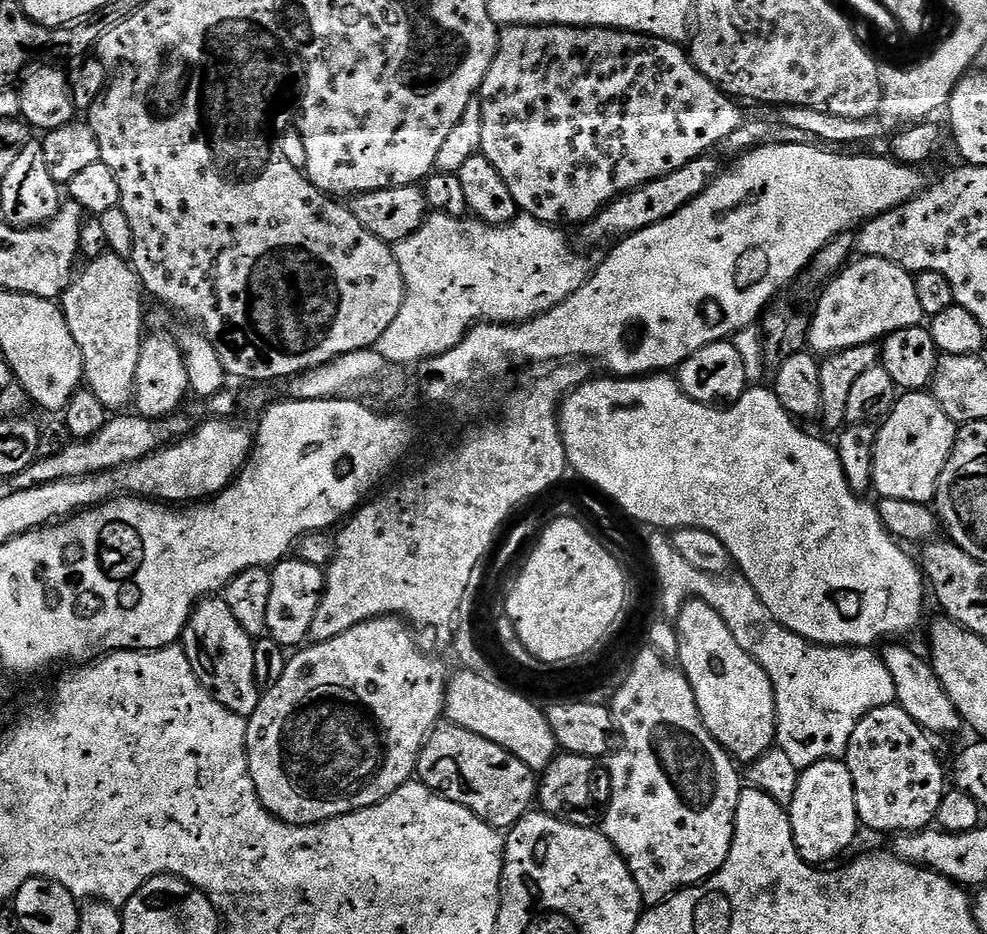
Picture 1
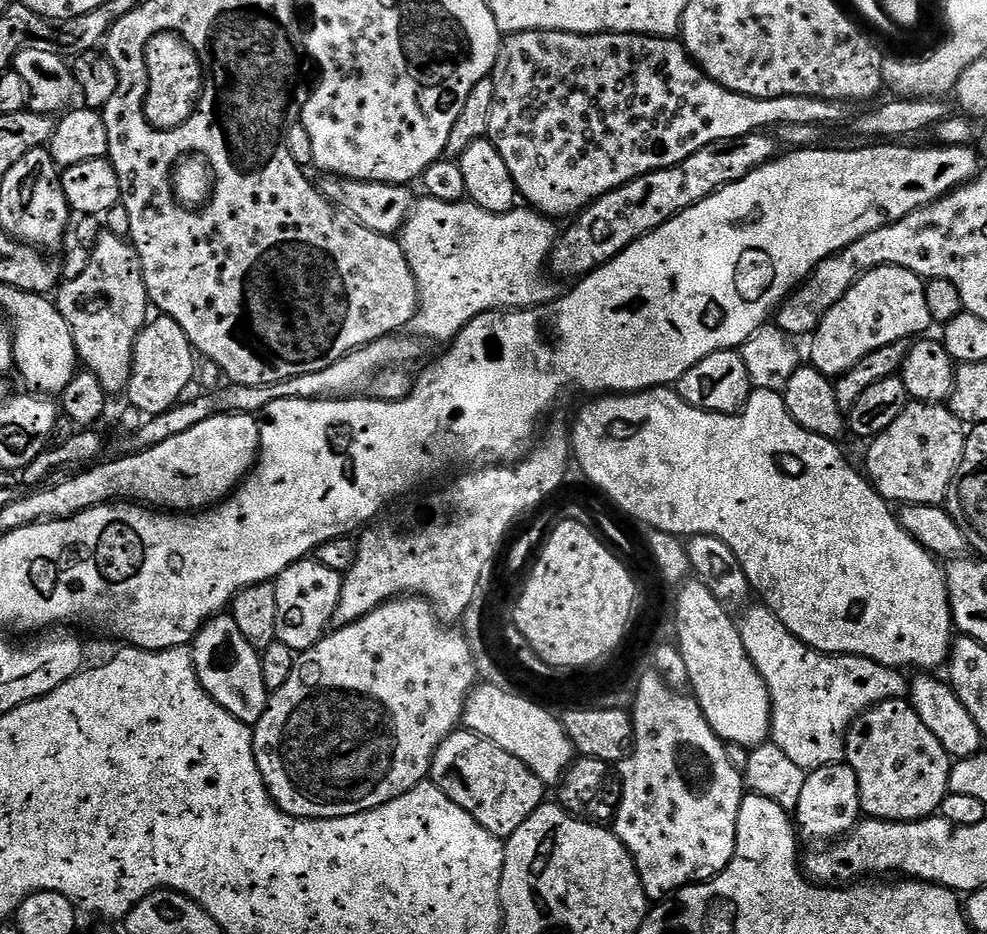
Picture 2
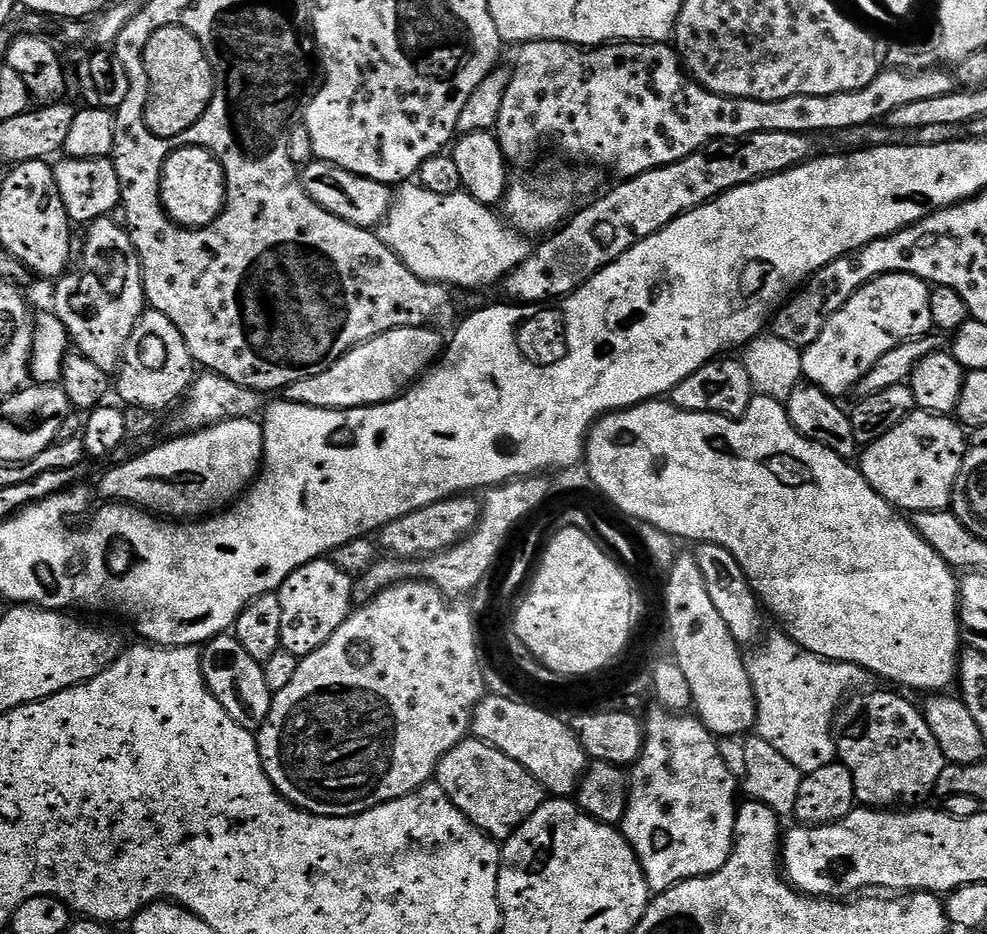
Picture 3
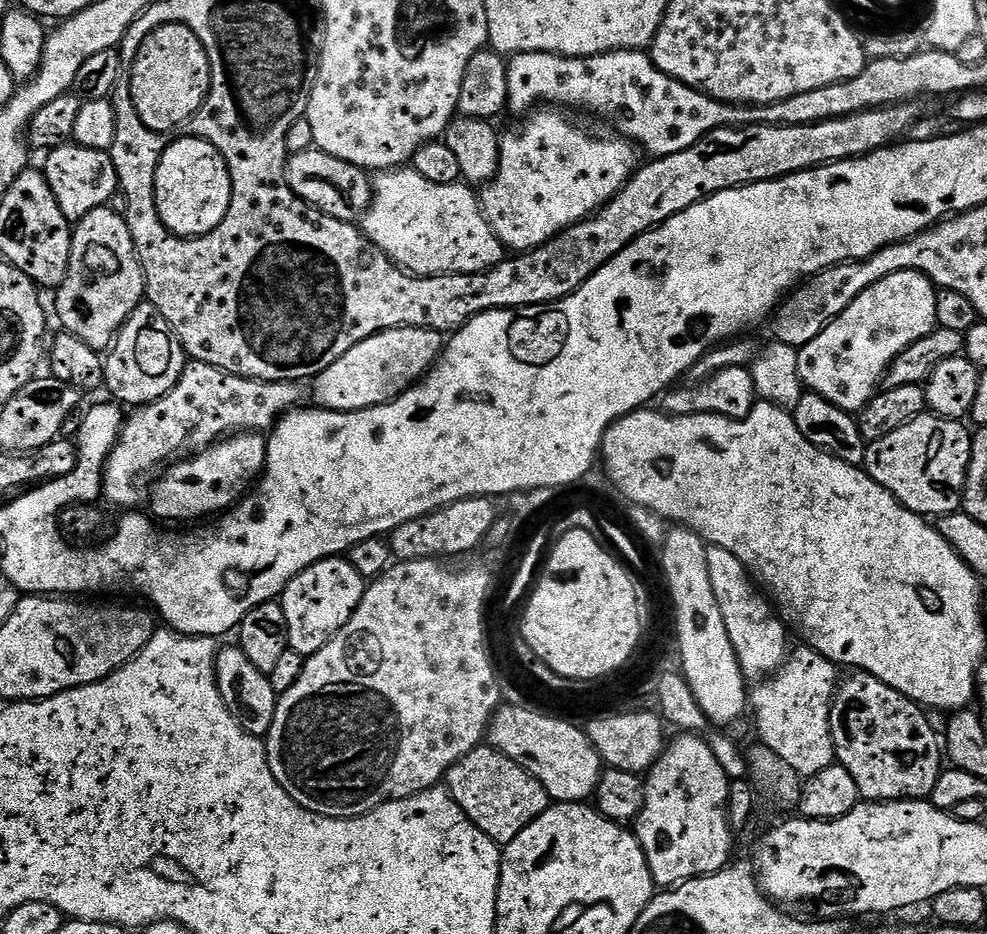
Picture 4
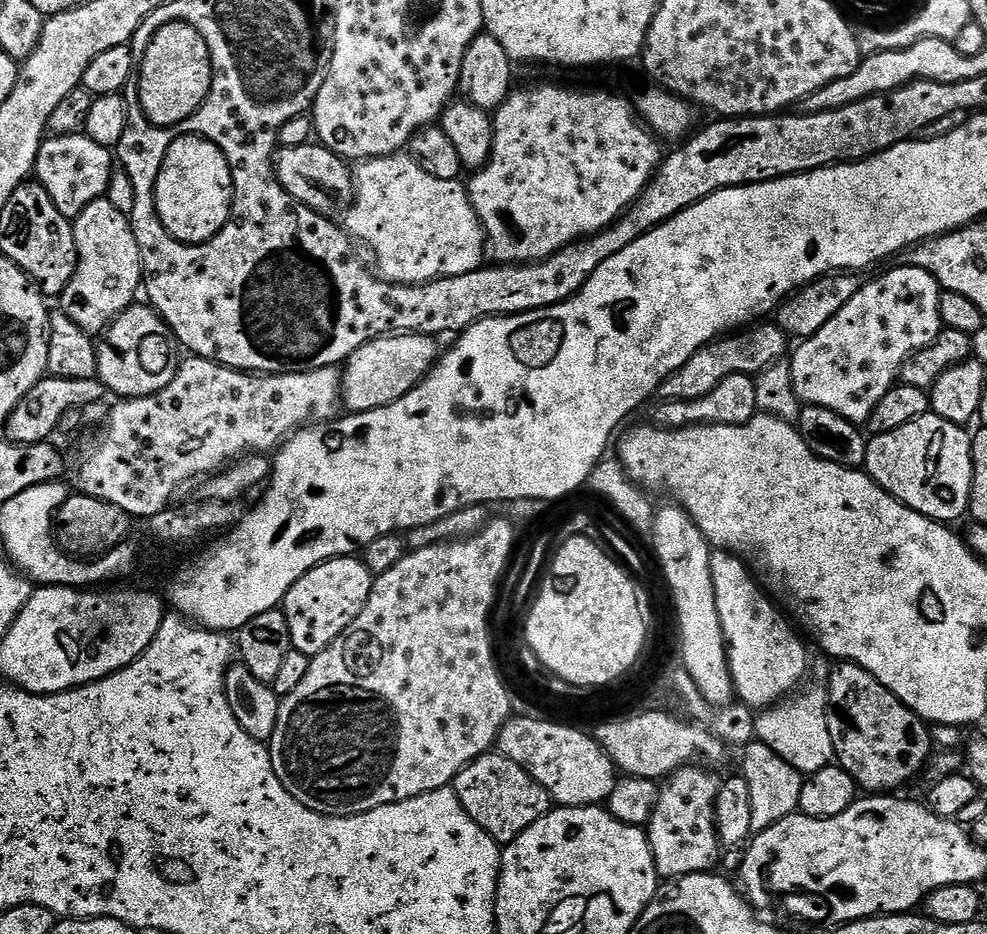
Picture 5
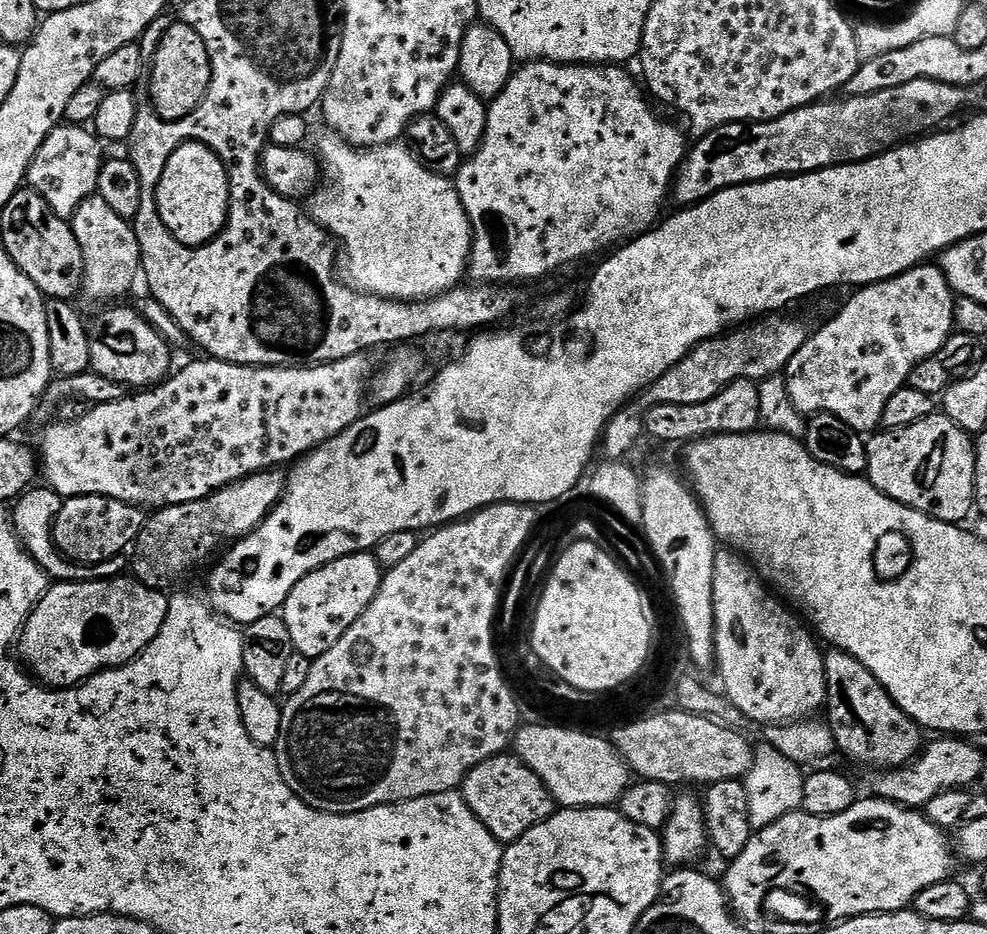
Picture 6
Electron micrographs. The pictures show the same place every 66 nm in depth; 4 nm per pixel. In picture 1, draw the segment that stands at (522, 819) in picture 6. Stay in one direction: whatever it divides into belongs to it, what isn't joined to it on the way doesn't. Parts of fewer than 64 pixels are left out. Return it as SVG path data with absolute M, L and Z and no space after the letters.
M437 727L424 744L416 763L419 783L450 802L458 802L458 806L466 806L497 830L510 830L533 811L538 800L538 776L526 762L470 730L444 727Z

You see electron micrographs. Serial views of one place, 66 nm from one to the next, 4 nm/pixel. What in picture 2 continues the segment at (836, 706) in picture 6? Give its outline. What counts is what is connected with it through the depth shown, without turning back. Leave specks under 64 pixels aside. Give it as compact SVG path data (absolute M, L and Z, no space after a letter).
M907 699L887 700L865 708L848 728L844 760L858 778L861 813L874 820L926 820L939 813L949 793L953 757L930 734Z

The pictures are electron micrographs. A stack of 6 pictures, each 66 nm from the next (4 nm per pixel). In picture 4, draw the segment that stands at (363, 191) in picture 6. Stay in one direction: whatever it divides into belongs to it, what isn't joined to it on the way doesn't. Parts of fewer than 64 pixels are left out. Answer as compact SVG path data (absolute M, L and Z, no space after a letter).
M410 166L381 172L375 177L372 205L362 217L362 231L367 239L392 259L397 268L420 278L447 276L454 272L467 276L471 272L486 272L489 268L496 267L506 256L504 245L500 243L480 209L477 193L467 183L438 186L438 182L429 182Z

